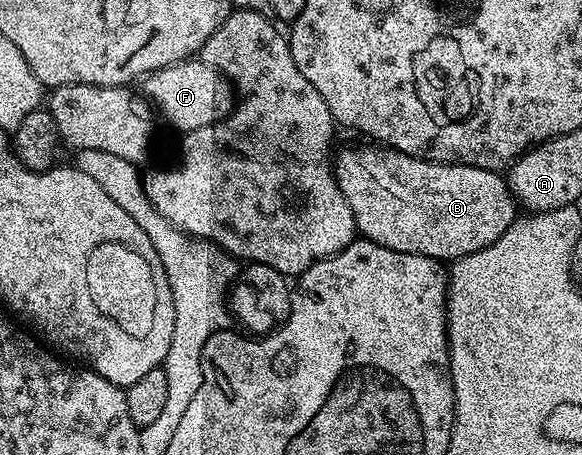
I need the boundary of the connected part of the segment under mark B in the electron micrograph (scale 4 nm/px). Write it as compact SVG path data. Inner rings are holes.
M385 145L370 146L374 147L346 147L339 155L337 152L336 158L332 163L334 179L344 193L344 201L348 201L348 209L352 209L357 234L363 239L370 239L376 245L384 245L388 249L399 251L400 253L423 255L429 259L437 259L439 261L453 261L465 255L476 253L480 249L500 241L500 237L504 237L504 233L514 224L514 220L519 218L519 204L516 202L514 194L510 191L509 182L503 176L501 179L501 174L498 171L489 171L479 167L466 167L462 163L437 163L431 159L421 159L415 155L400 153L394 147Z

